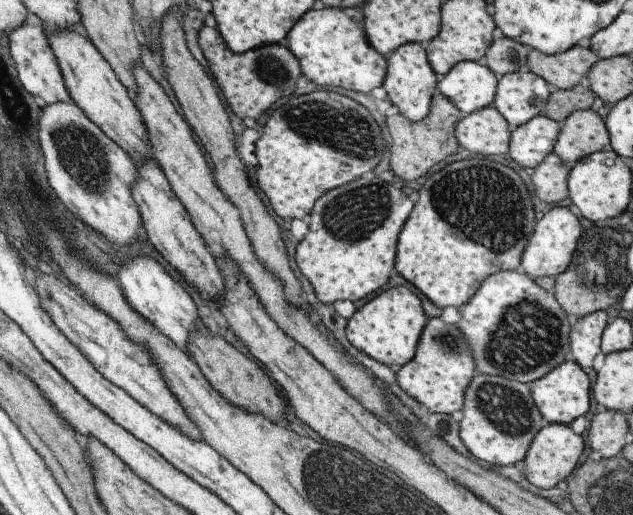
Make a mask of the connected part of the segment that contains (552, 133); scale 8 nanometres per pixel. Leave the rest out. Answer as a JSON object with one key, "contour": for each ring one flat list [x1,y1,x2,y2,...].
{"contour":[[547,115,535,116,511,132,508,155,531,171,554,150,560,131,561,124,557,121]]}

